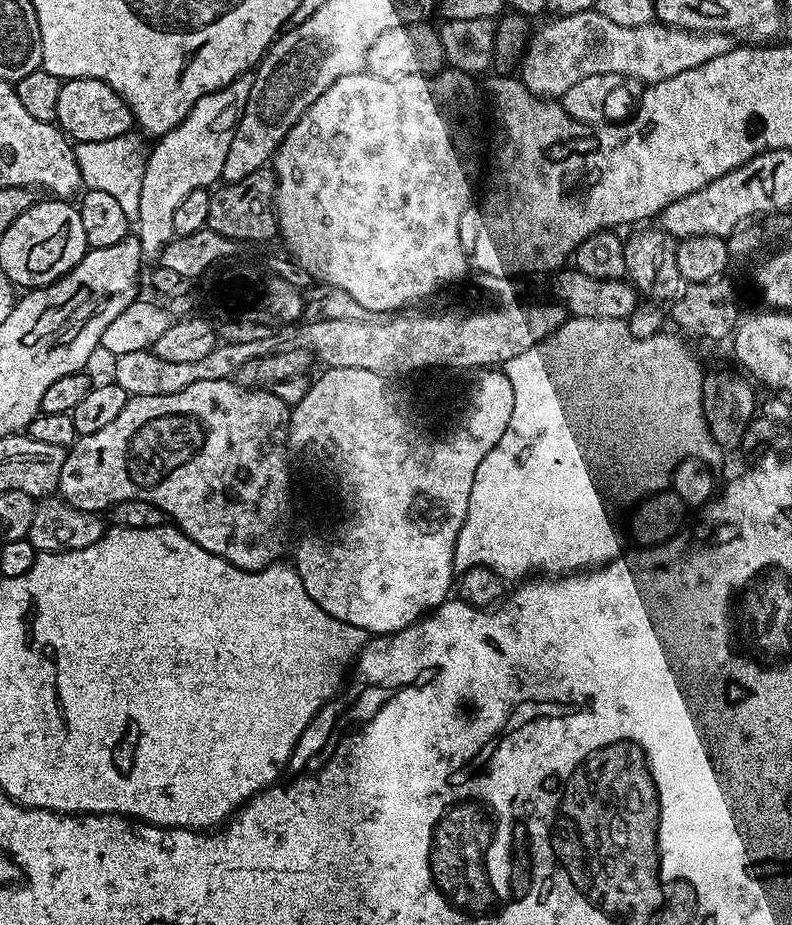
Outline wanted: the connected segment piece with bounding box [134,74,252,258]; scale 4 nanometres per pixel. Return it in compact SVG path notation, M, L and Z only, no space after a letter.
M245 74L234 82L198 98L188 117L178 126L174 126L174 130L159 137L153 143L156 144L153 148L151 145L144 162L142 195L138 198L138 218L134 221L134 234L140 239L140 249L144 251L145 257L155 257L176 235L174 214L178 206L182 206L182 201L190 194L194 194L194 190L211 189L221 179L222 166L226 166L226 153L230 151L230 142L234 142L238 122L246 110L246 102L250 102L251 85L252 76Z

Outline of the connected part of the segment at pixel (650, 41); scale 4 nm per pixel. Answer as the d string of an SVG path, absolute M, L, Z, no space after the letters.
M589 10L587 12L579 12L578 14L570 14L569 16L557 15L556 20L552 20L549 24L544 24L540 29L531 33L528 47L524 49L524 55L518 65L518 79L527 86L536 96L545 98L562 98L566 94L566 90L570 90L570 86L574 86L574 82L582 82L582 78L591 78L594 74L618 74L625 78L633 76L636 80L644 80L645 85L657 84L666 78L674 78L674 74L682 74L682 70L694 70L694 66L702 66L702 62L710 62L710 58L718 58L718 54L726 54L734 47L734 40L729 33L726 32L687 32L681 28L668 28L665 24L653 22L646 26L617 26L614 22L610 22L610 18L606 18L600 12Z

